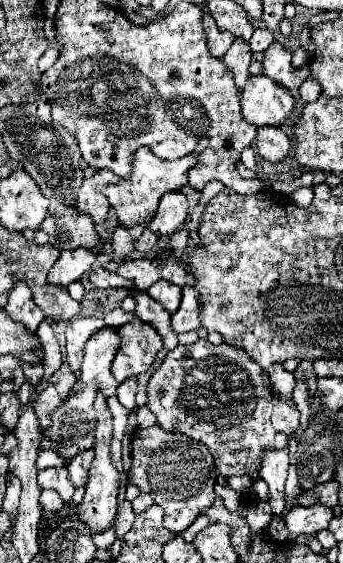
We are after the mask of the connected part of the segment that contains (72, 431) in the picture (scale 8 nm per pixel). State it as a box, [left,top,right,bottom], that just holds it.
[43,328,119,462]

